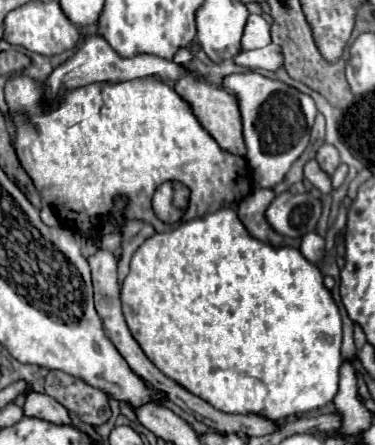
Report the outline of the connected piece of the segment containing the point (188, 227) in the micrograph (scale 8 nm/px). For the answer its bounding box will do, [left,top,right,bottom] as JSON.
[122,208,342,420]

